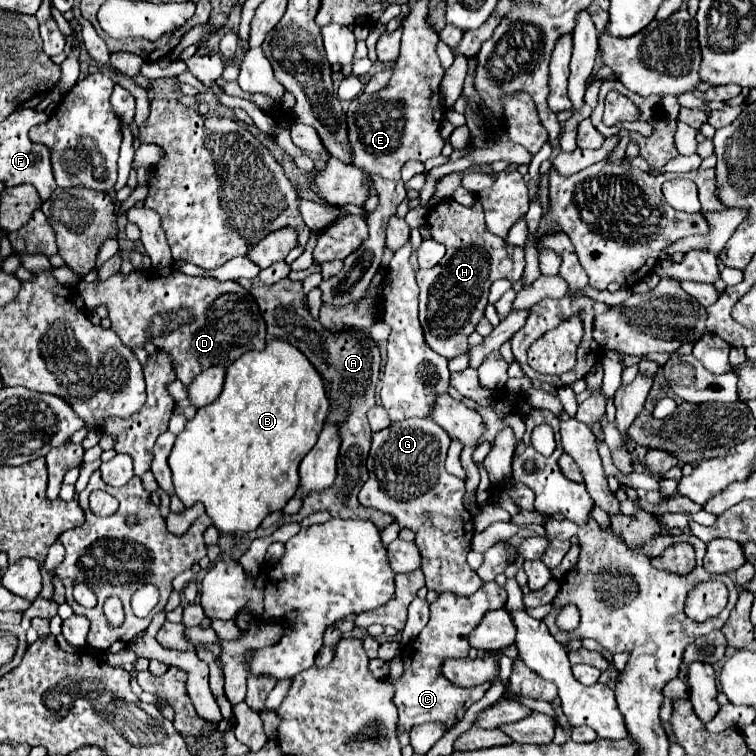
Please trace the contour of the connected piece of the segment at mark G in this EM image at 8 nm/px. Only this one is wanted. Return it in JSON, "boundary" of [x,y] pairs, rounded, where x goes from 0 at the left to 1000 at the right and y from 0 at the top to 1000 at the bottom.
{"boundary":[[[538,553],[496,571],[485,606],[488,635],[475,651],[475,664],[522,683],[530,698],[549,704],[567,780],[623,788],[639,770],[615,743],[628,701],[626,683],[612,669],[615,640],[589,622],[594,585],[591,571],[565,553]]]}

